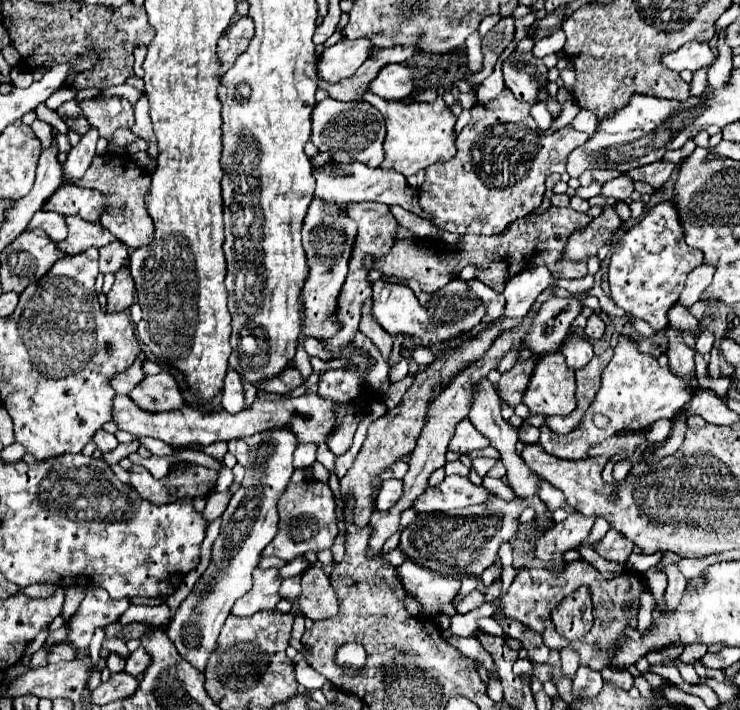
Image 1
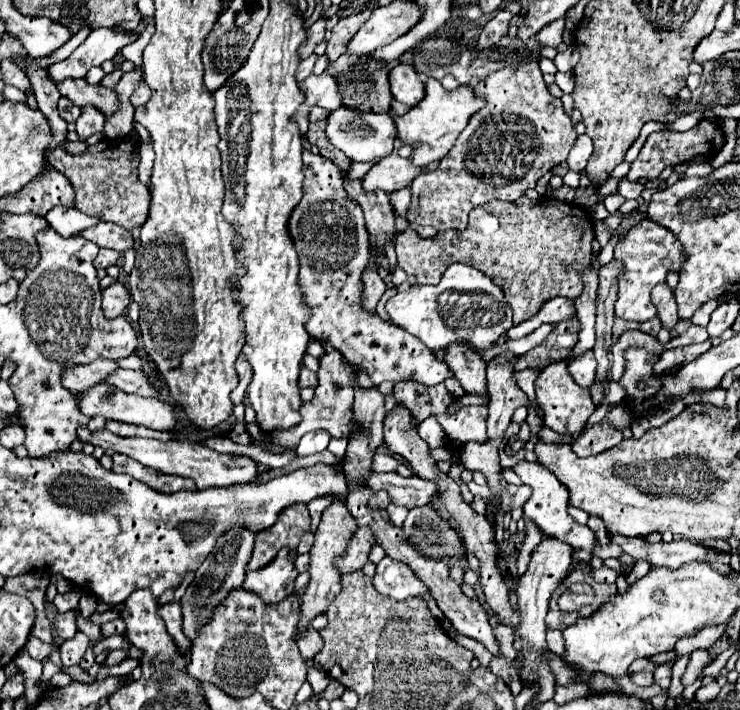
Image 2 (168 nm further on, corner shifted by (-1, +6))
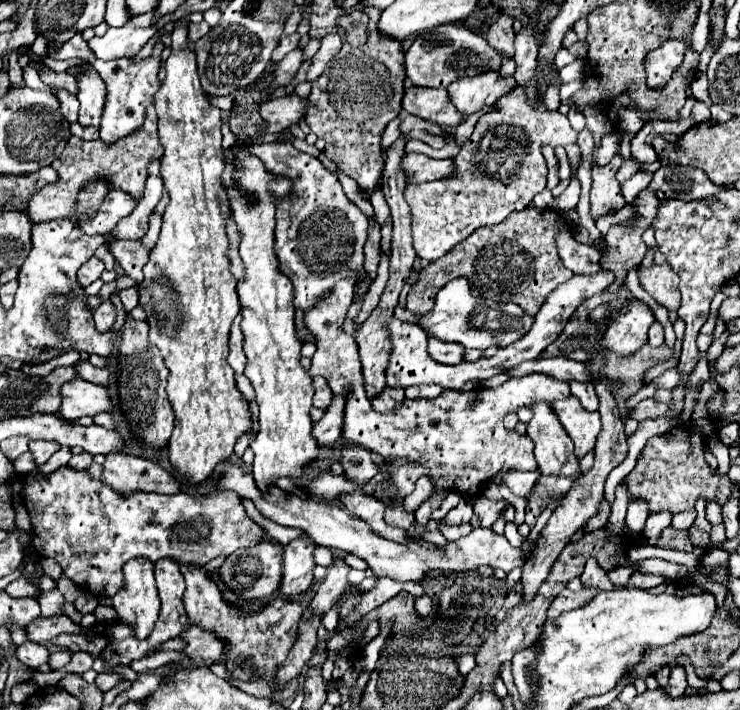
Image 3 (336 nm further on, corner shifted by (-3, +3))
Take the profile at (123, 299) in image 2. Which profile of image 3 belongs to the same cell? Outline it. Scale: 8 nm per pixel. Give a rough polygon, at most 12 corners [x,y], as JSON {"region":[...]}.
{"region":[[110,300],[94,312],[98,332],[114,326],[116,308]]}

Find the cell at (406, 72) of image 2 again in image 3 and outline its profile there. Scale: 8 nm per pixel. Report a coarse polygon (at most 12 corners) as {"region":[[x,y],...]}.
{"region":[[408,88],[402,108],[440,126],[460,126],[444,88]]}

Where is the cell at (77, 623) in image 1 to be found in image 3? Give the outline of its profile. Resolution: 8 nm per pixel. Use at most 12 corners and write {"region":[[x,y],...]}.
{"region":[[66,616],[36,618],[28,640],[44,644],[58,634],[82,632]]}

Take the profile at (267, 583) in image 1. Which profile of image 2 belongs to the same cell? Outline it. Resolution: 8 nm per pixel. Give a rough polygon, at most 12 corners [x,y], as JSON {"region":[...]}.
{"region":[[280,549],[242,589],[278,603],[294,593],[294,563]]}

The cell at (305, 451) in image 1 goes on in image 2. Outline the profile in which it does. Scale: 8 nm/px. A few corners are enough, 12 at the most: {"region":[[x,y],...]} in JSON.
{"region":[[324,431],[306,433],[296,453],[300,457],[320,453],[328,447]]}

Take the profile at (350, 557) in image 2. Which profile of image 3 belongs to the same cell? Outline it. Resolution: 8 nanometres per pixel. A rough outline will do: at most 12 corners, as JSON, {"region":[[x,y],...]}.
{"region":[[336,558],[308,608],[318,616],[332,608],[348,584],[350,568]]}

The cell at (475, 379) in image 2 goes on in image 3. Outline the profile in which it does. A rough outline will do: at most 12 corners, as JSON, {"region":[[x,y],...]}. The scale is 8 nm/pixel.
{"region":[[428,338],[430,356],[442,364],[462,362],[464,346]]}

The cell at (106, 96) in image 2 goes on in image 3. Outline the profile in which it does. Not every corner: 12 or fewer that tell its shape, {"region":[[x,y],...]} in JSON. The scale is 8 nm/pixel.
{"region":[[36,60],[28,66],[38,70],[46,86],[64,88],[78,94],[78,80],[68,72],[40,66]]}

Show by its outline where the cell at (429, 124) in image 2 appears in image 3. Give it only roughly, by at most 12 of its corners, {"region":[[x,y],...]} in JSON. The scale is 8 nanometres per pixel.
{"region":[[500,70],[464,76],[448,86],[464,116],[498,102],[516,82]]}

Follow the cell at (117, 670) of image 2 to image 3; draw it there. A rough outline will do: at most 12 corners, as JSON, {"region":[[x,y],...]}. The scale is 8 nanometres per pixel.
{"region":[[110,672],[96,676],[96,684],[102,692],[108,692],[118,684],[118,676]]}

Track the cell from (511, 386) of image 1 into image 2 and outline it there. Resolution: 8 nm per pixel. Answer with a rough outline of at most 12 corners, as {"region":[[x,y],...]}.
{"region":[[578,319],[556,323],[542,345],[514,369],[538,369],[566,359],[578,341]]}

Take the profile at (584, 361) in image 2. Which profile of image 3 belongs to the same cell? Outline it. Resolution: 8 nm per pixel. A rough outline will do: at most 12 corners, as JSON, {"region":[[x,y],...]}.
{"region":[[570,382],[586,410],[598,410],[598,396],[592,384]]}

